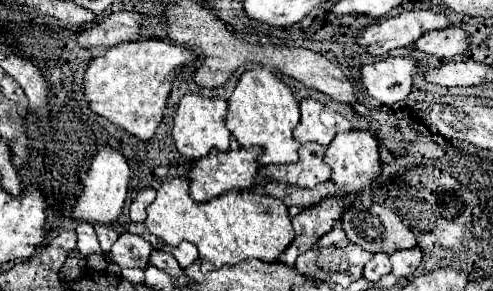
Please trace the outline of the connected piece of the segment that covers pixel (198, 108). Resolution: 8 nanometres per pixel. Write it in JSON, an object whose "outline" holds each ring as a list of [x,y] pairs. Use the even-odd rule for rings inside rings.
{"outline":[[[186,94],[174,112],[174,126],[172,126],[172,138],[176,142],[178,152],[186,158],[202,158],[212,148],[222,150],[222,152],[228,150],[230,132],[228,132],[228,128],[224,128],[224,112],[226,112],[226,100],[202,98],[198,94]],[[184,140],[192,140],[192,142],[196,142],[196,146],[184,146],[182,144]]]}

